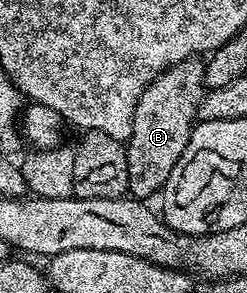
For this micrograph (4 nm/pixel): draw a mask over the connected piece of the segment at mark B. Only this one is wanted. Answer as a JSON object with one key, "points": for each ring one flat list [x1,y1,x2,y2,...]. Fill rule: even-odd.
{"points":[[189,58,160,76,144,88,132,116,132,136,125,142,128,156,128,190,139,200,150,200,165,186,176,160,188,148,190,132,196,125,198,109,207,88,204,80,205,65,198,58]]}

